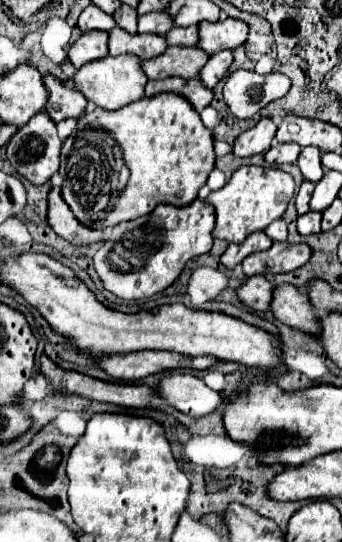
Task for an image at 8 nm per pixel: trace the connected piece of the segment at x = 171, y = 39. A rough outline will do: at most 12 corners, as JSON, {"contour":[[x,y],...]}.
{"contour":[[173,27],[167,45],[189,47],[197,43],[197,27]]}

